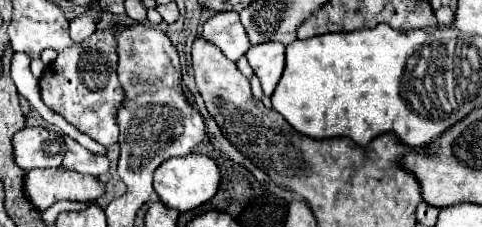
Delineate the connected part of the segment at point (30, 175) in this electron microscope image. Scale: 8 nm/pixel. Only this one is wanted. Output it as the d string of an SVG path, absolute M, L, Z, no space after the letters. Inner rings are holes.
M31 169L25 173L23 191L33 209L45 211L49 205L67 199L89 203L105 193L99 179L91 175L81 175L75 171L61 169Z

